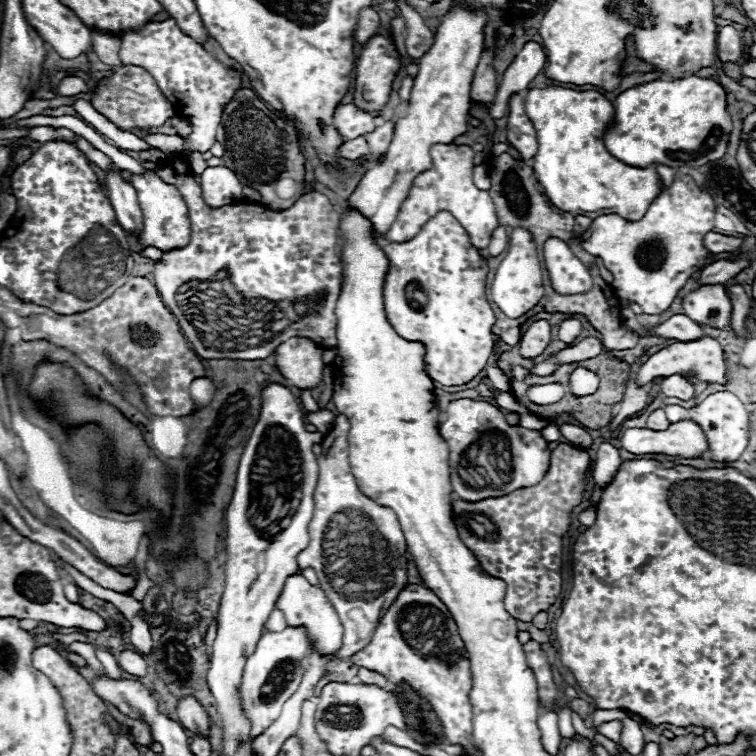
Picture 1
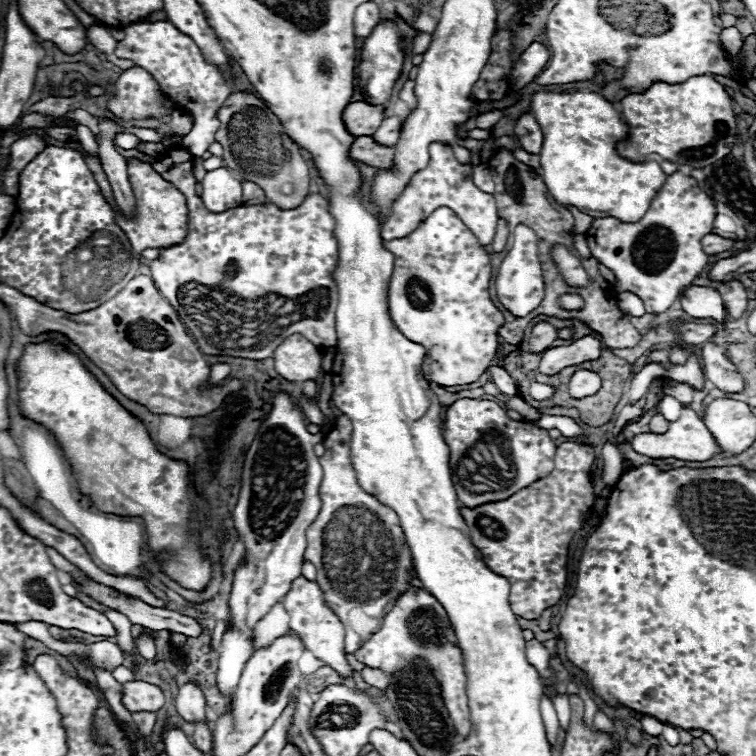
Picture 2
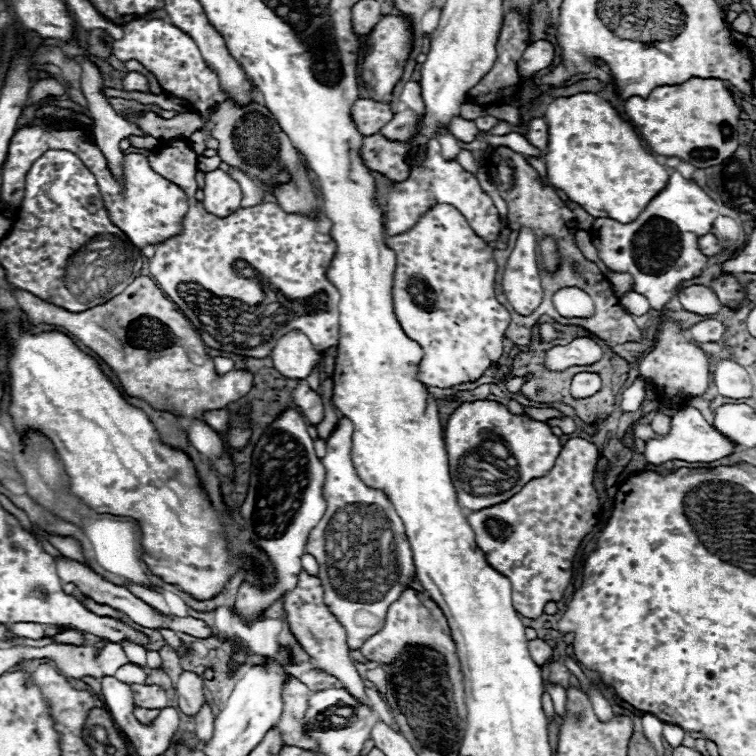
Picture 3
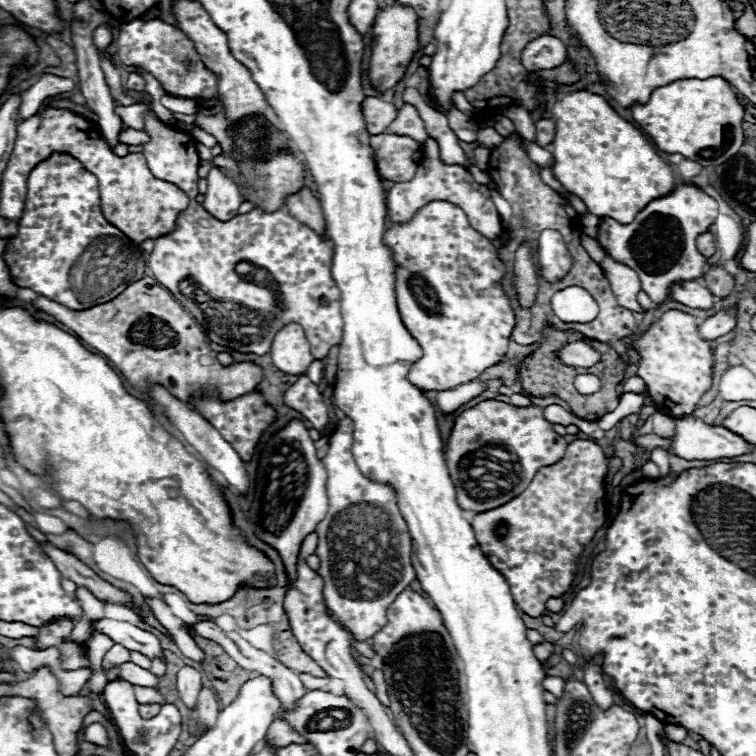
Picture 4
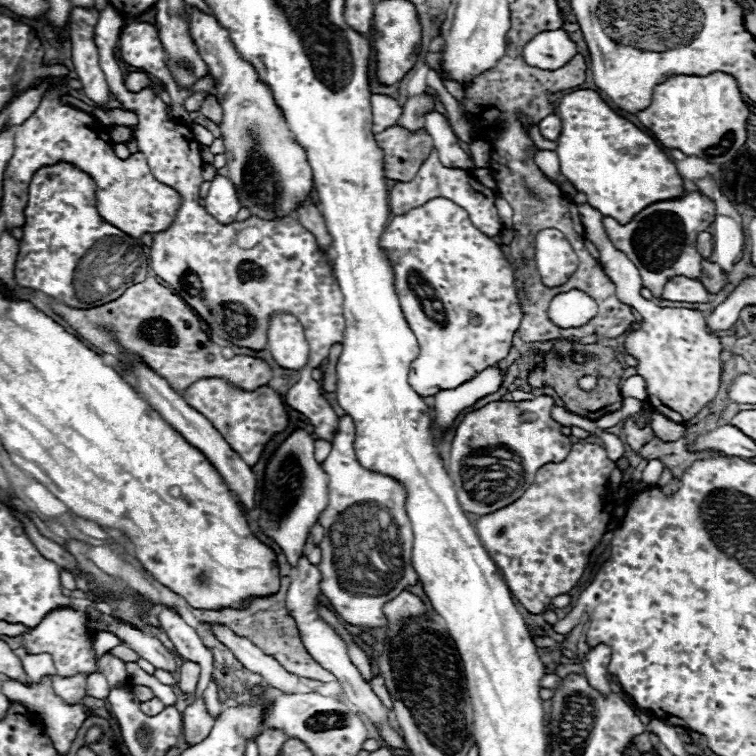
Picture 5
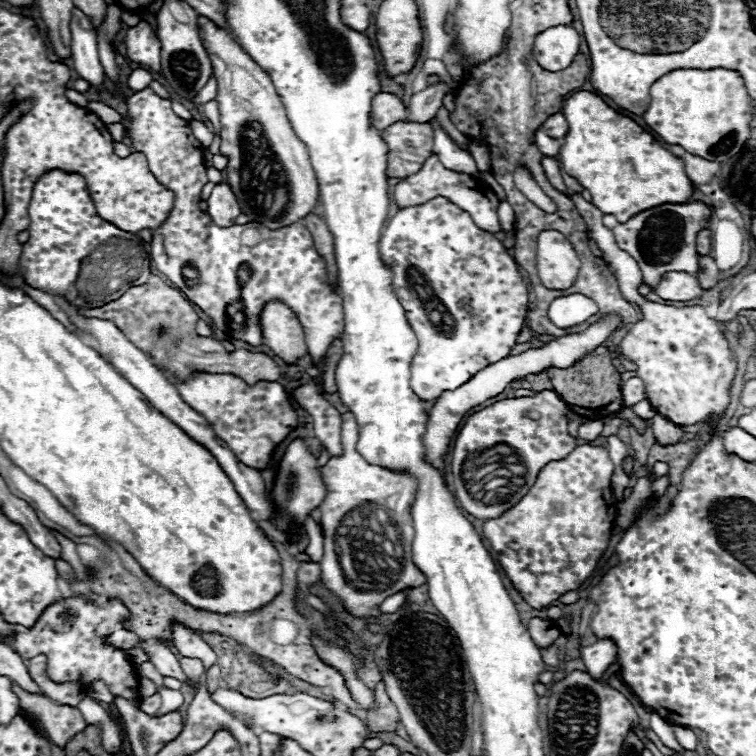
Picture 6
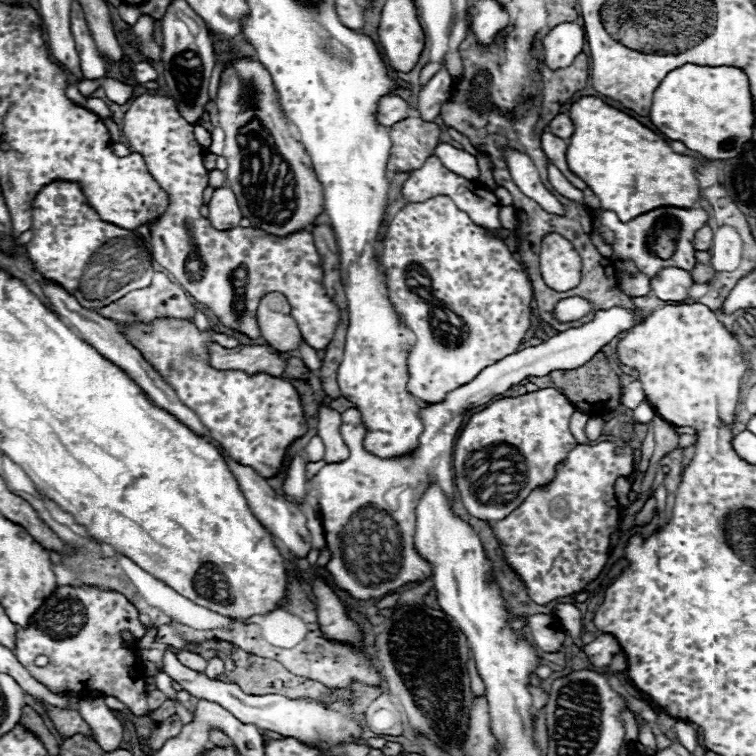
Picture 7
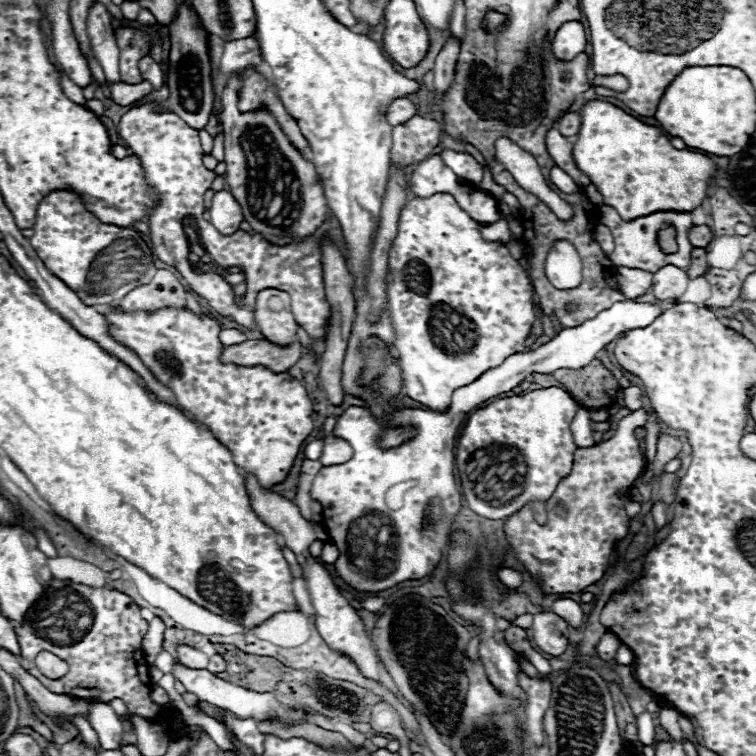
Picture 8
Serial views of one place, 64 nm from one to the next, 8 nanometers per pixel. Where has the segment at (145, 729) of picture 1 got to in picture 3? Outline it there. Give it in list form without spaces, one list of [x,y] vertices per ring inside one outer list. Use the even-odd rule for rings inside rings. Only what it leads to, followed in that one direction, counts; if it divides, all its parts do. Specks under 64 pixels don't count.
[[[136,708],[134,710],[134,716],[142,722],[142,724],[150,724],[156,716],[158,716],[158,708]]]

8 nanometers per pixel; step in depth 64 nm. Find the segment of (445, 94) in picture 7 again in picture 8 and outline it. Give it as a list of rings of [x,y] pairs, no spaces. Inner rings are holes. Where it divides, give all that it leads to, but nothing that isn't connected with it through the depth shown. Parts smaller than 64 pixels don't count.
[[[450,36],[448,42],[444,44],[444,48],[440,50],[438,58],[436,58],[436,64],[434,64],[434,88],[438,90],[438,98],[442,98],[442,94],[452,84],[454,70],[456,70],[456,64],[458,64],[458,56],[460,56],[460,46],[462,46],[462,42]]]

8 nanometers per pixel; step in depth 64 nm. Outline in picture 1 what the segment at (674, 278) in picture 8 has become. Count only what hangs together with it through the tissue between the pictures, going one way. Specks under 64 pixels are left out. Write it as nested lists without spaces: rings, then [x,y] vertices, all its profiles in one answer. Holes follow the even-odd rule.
[[[706,284],[692,290],[684,296],[682,306],[684,314],[698,324],[708,324],[714,328],[724,328],[730,324],[732,304],[720,284]]]

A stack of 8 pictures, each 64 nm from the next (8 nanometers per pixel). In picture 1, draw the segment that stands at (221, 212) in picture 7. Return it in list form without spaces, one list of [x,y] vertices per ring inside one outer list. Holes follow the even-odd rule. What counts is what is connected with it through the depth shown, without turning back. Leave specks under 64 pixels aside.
[[[226,166],[206,168],[200,176],[202,198],[210,208],[222,208],[242,200],[242,184]]]

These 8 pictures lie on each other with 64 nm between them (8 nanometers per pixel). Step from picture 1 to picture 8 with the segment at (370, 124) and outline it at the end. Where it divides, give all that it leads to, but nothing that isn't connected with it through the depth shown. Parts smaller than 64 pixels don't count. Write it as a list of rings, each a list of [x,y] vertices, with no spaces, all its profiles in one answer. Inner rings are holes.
[[[398,98],[398,100],[394,100],[390,104],[386,120],[388,120],[388,124],[398,126],[398,124],[408,122],[412,116],[416,116],[416,104],[412,100],[408,100],[408,98]]]

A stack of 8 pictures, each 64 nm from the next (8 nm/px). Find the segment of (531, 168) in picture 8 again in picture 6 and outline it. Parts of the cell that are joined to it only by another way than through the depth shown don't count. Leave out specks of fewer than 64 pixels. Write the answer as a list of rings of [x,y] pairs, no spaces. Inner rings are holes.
[[[516,166],[514,184],[516,184],[516,188],[518,188],[528,200],[532,200],[538,208],[544,208],[546,212],[556,212],[556,204],[554,204],[552,198],[548,198],[548,196],[544,194],[544,190],[536,184],[536,180],[534,180],[534,176],[530,174],[528,168]]]

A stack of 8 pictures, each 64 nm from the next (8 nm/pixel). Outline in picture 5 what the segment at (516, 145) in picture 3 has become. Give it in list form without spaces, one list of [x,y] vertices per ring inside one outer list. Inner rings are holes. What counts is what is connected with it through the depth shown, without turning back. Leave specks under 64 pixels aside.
[[[538,150],[538,152],[536,152],[536,164],[540,166],[540,170],[542,170],[552,182],[560,182],[560,162],[558,162],[556,152]]]

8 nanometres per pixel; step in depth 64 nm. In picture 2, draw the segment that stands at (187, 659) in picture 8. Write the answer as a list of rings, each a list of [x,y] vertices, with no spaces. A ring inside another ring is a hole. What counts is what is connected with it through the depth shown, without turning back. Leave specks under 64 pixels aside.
[[[186,682],[184,686],[178,688],[176,710],[178,710],[178,714],[186,722],[198,722],[198,720],[202,720],[206,716],[204,708],[206,708],[206,700],[204,700],[204,694],[200,690],[200,684]]]

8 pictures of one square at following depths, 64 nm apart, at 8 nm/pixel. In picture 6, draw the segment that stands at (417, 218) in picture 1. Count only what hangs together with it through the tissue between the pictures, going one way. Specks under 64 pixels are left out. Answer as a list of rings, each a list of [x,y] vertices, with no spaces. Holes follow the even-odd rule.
[[[434,154],[424,162],[424,166],[416,174],[404,178],[396,186],[394,196],[396,196],[396,202],[398,202],[400,208],[418,206],[418,204],[424,204],[424,202],[428,202],[428,200],[432,200],[436,196],[444,196],[444,198],[452,200],[458,208],[464,208],[464,212],[468,212],[472,216],[472,220],[474,220],[474,224],[478,228],[482,228],[486,232],[492,232],[492,234],[496,234],[496,232],[502,230],[500,228],[500,222],[498,222],[498,202],[500,200],[496,198],[496,194],[482,180],[478,184],[478,180],[474,180],[468,174],[460,174],[460,172],[454,172],[454,170],[444,168],[440,164],[438,156],[434,156]]]

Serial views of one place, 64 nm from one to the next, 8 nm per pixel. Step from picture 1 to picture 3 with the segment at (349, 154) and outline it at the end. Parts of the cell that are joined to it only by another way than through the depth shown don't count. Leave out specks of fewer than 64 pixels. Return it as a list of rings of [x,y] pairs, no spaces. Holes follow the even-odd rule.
[[[374,134],[364,138],[362,160],[368,164],[370,170],[384,174],[392,182],[402,182],[410,176],[410,166],[406,162],[408,152],[408,142],[394,142],[380,134]]]

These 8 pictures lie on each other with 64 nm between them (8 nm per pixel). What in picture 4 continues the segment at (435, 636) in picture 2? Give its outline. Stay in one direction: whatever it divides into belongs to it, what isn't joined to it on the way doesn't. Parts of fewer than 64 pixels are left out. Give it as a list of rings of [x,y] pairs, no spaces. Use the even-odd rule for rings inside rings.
[[[412,590],[400,592],[400,596],[386,610],[386,626],[374,634],[374,650],[384,658],[390,654],[392,646],[408,634],[414,632],[444,632],[444,622],[440,612],[420,594]]]

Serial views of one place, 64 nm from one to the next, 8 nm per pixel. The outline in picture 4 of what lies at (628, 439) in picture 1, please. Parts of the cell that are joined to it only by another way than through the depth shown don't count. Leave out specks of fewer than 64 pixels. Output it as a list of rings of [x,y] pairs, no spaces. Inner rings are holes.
[[[694,414],[676,420],[674,452],[688,460],[714,460],[734,458],[754,450],[742,436],[730,432],[724,426],[708,426]],[[654,450],[652,454],[650,454],[650,460],[652,462],[656,462],[656,466],[658,466],[660,470],[660,476],[665,477],[670,474],[670,464],[668,464],[668,454],[664,452],[664,450]]]

